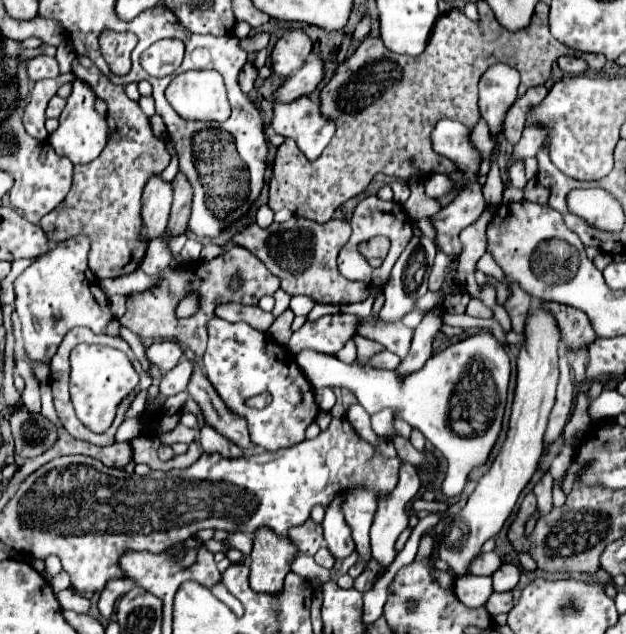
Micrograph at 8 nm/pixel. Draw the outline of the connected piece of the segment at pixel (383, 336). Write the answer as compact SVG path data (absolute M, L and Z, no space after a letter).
M366 317L362 319L364 325L360 329L362 337L370 337L374 341L378 341L384 349L396 353L400 359L404 359L408 355L410 349L410 341L412 341L412 329L396 323L396 325L388 325L384 327L380 321L376 321L376 317Z

